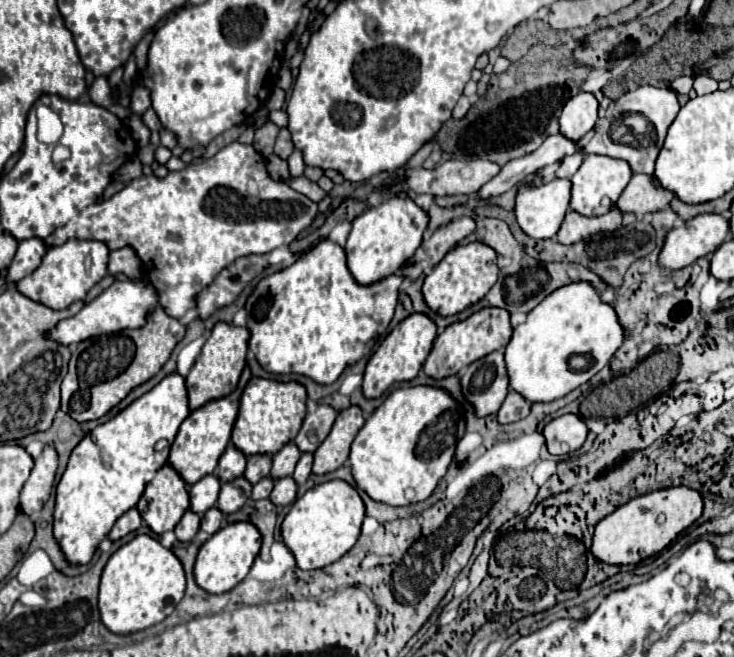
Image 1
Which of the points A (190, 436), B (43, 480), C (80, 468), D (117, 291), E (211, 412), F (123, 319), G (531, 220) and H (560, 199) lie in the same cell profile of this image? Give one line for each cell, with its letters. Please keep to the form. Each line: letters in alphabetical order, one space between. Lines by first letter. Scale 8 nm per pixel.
A E
B
C
D F
G H

